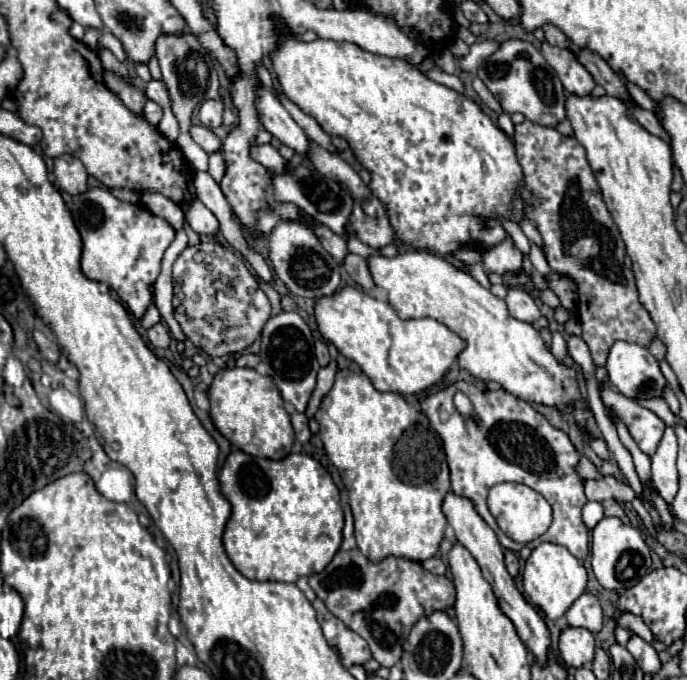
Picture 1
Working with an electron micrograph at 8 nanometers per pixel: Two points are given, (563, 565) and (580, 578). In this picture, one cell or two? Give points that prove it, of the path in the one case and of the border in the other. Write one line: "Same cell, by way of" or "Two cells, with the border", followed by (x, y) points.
Same cell, by way of (570, 575)

